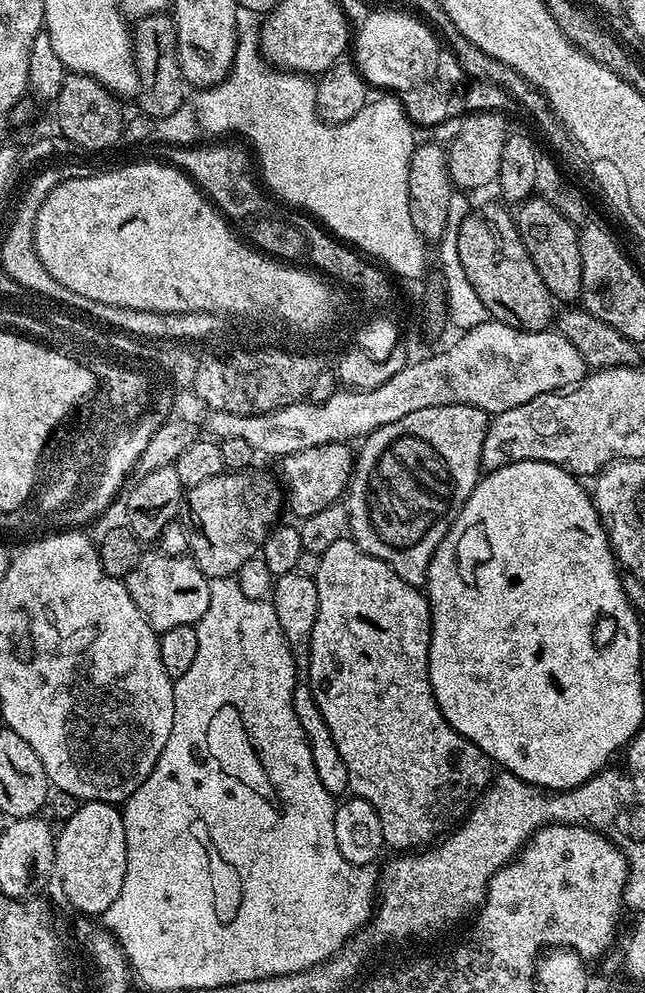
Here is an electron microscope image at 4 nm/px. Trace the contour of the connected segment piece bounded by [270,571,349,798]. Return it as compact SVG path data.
M296 571L275 577L274 583L276 585L272 588L270 602L278 614L278 626L282 626L282 634L290 646L293 658L296 659L294 714L298 714L298 722L302 722L302 730L308 739L310 758L314 758L314 771L318 774L318 782L322 782L322 786L326 786L326 790L334 798L340 798L343 792L349 791L346 762L342 762L342 754L338 754L338 746L334 746L334 738L330 738L330 726L326 726L318 710L316 695L308 685L308 647L314 630L314 618L318 618L318 586L313 577Z

